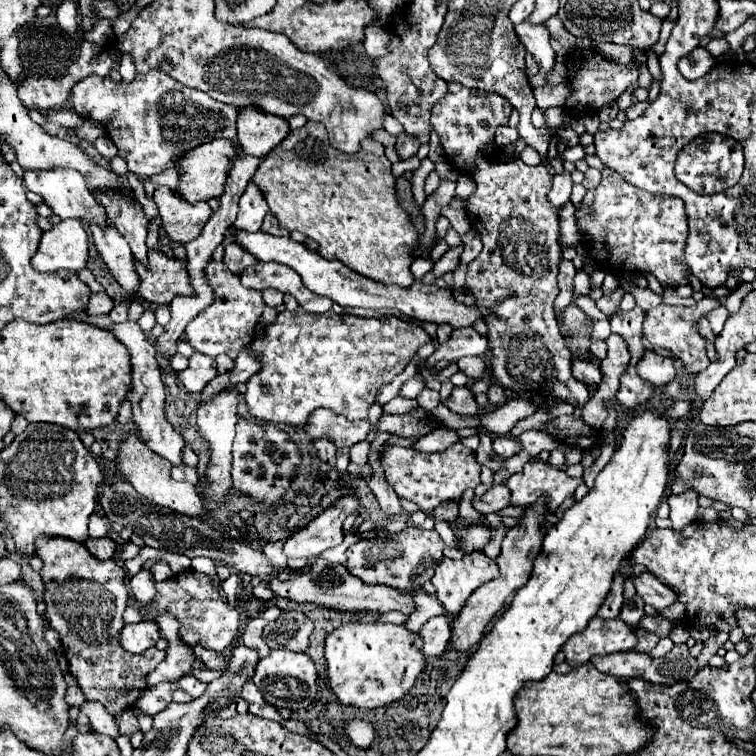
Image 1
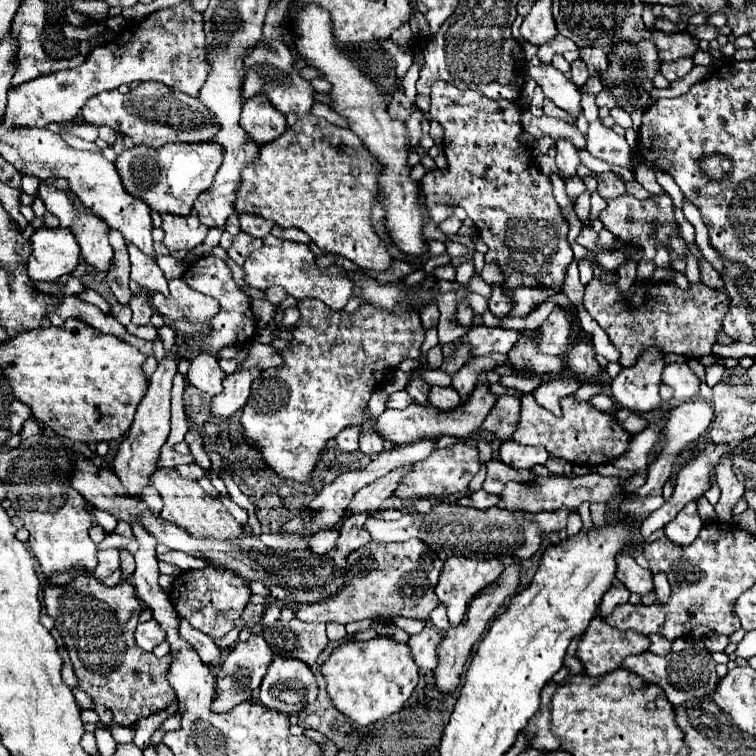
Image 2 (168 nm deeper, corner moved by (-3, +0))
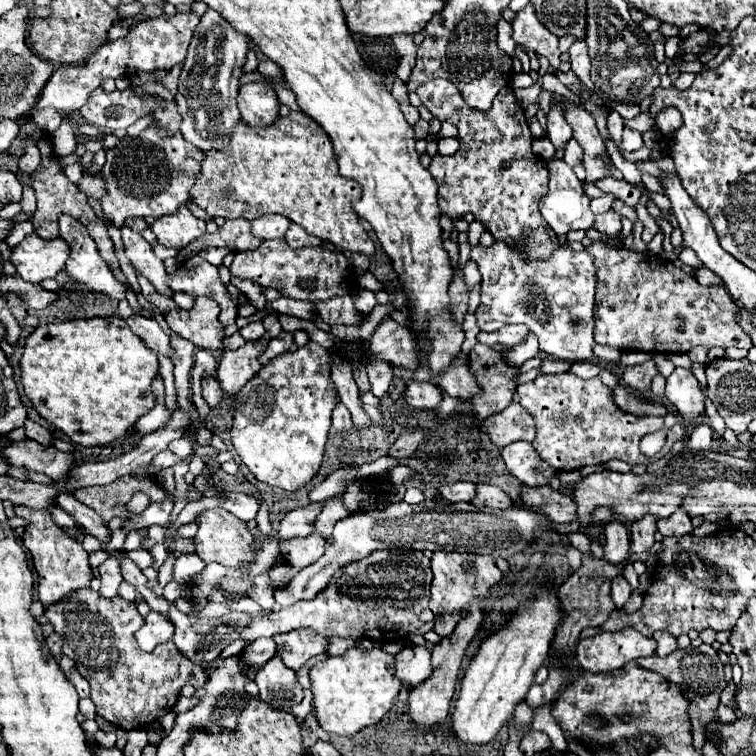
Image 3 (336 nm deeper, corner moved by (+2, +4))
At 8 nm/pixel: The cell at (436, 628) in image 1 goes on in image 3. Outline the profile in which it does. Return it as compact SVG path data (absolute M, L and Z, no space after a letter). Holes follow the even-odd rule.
M406 646L396 654L396 674L410 688L424 682L432 674L430 648L428 646Z

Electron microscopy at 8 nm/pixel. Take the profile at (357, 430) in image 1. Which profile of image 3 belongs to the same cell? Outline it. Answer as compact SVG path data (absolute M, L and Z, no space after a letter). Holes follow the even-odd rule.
M476 344L470 352L470 366L480 388L480 392L472 396L472 416L476 420L484 420L488 414L504 410L512 402L518 368L504 366L506 362L500 358L502 350L506 350L506 346Z

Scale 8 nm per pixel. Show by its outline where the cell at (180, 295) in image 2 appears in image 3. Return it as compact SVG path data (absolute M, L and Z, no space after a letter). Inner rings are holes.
M198 296L194 298L194 306L190 310L168 312L166 322L176 334L192 340L198 348L220 350L224 340L224 326L218 322L218 314L220 308L214 300Z

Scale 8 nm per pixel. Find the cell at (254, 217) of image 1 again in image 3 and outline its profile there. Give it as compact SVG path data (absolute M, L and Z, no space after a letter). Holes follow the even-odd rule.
M266 214L256 220L250 220L250 226L258 238L270 240L270 238L282 238L284 230L290 226L290 220L282 218L280 214Z

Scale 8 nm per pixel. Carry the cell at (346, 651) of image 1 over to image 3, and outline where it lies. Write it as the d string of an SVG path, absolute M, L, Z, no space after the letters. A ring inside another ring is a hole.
M348 648L342 656L328 656L326 660L316 662L310 670L310 682L320 726L326 732L350 736L380 722L402 688L402 682L394 674L396 658L382 648Z

